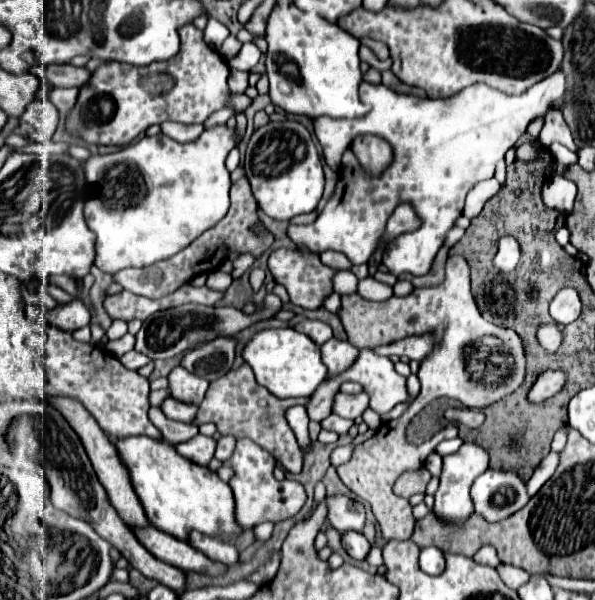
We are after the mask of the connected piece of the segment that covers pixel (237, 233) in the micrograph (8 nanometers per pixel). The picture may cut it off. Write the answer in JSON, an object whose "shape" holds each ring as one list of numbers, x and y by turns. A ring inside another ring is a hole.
{"shape":[[242,177,238,183,232,185,230,189,230,211,226,213,226,217,222,221,218,221,218,225,210,227,206,233,202,233,198,239,194,239,186,249,182,249,182,253,176,253,174,257,166,259,166,261,158,261,154,265,148,265,148,267,130,267,130,269,124,269,124,271,118,271,114,275,114,279,126,289,126,291,132,291,136,295,144,295,144,297,152,297,152,299,158,299,158,297,164,297,172,291,176,291,182,283,190,281,194,275,200,275,200,273,212,273,218,269,218,265,232,253,232,251,238,251,238,253,246,253,250,251,254,257,260,257,266,249,270,249,272,245,272,235,266,231,266,243,260,243,260,239,252,233,252,225,258,221,258,215,256,215,256,209,258,209,258,203,250,191,250,185,248,185,248,179]]}

